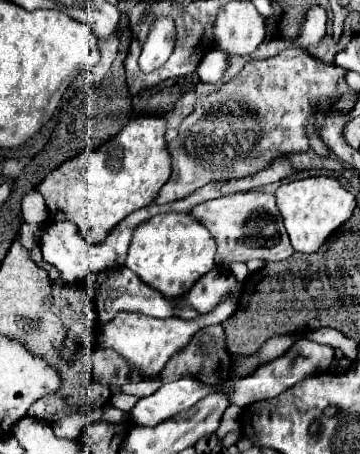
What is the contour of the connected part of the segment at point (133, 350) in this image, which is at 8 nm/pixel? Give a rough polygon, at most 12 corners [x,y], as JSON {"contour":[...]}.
{"contour":[[237,295],[195,321],[119,311],[101,327],[113,349],[153,379],[201,327],[237,310]]}

